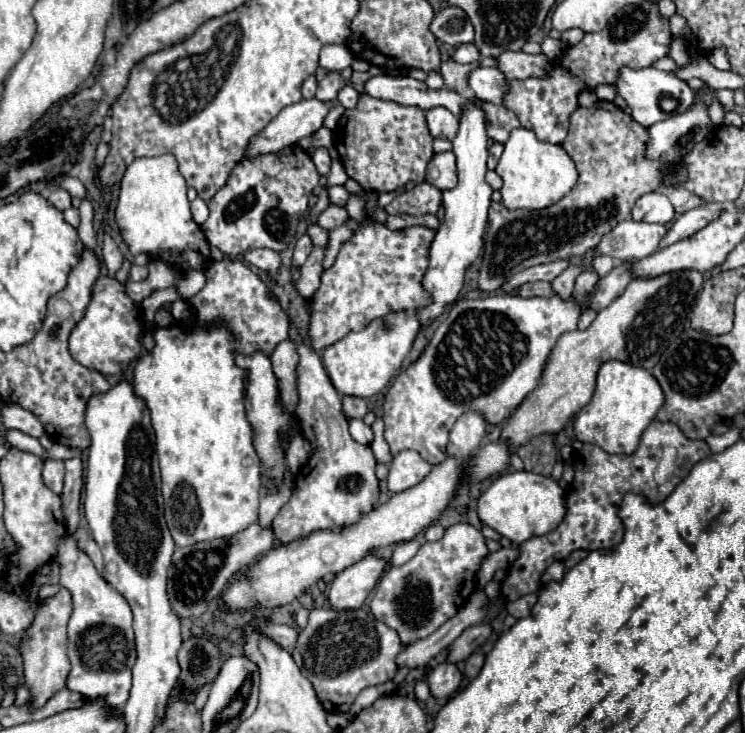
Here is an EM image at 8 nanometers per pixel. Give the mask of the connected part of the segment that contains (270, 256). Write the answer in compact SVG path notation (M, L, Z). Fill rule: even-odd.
M254 248L254 250L248 250L242 254L244 262L260 268L260 270L268 270L268 272L274 272L278 270L280 266L280 258L274 250L266 250L266 248Z

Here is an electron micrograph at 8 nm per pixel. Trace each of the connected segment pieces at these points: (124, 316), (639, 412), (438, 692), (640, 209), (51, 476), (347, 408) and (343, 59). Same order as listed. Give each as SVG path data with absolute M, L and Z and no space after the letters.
M100 276L92 288L92 300L86 308L84 318L76 324L70 334L70 354L82 366L96 370L104 376L122 374L142 350L142 322L140 306L128 298L126 286L112 276Z
M618 360L604 362L598 370L592 400L578 412L574 420L574 434L580 442L596 444L610 454L632 454L640 442L642 432L656 418L662 404L662 388L648 370Z
M448 662L438 664L426 676L426 684L434 698L450 698L460 688L460 682L462 682L462 674L454 664Z
M650 192L638 198L632 208L632 220L636 222L652 222L652 224L668 224L674 218L674 208L662 192Z
M46 460L46 462L44 462L42 480L44 480L44 484L46 484L54 494L62 494L64 462L62 462L62 460Z
M346 396L344 398L344 412L348 418L364 418L368 412L368 404L362 398Z
M324 46L320 52L320 66L326 70L344 70L352 64L352 52L346 46Z

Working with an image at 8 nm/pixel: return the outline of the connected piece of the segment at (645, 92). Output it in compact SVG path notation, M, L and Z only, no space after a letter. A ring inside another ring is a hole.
M652 66L650 68L642 68L642 70L622 68L622 74L616 80L616 86L618 86L618 96L622 96L626 100L626 104L632 108L632 118L644 128L650 128L652 124L656 124L660 120L666 120L670 114L682 114L694 104L694 92L688 88L688 84L684 80L676 78L670 72L656 70ZM664 98L676 98L678 106L672 112L666 112L662 108L662 100Z

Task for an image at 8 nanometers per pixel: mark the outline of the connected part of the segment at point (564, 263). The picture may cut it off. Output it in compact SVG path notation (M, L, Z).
M558 258L554 262L548 262L548 264L538 264L538 266L532 266L516 276L512 276L512 280L508 280L508 284L504 284L502 290L510 292L510 290L516 290L520 284L526 284L526 282L536 282L536 280L548 280L552 282L556 276L560 276L566 268L568 268L570 260L566 258Z

